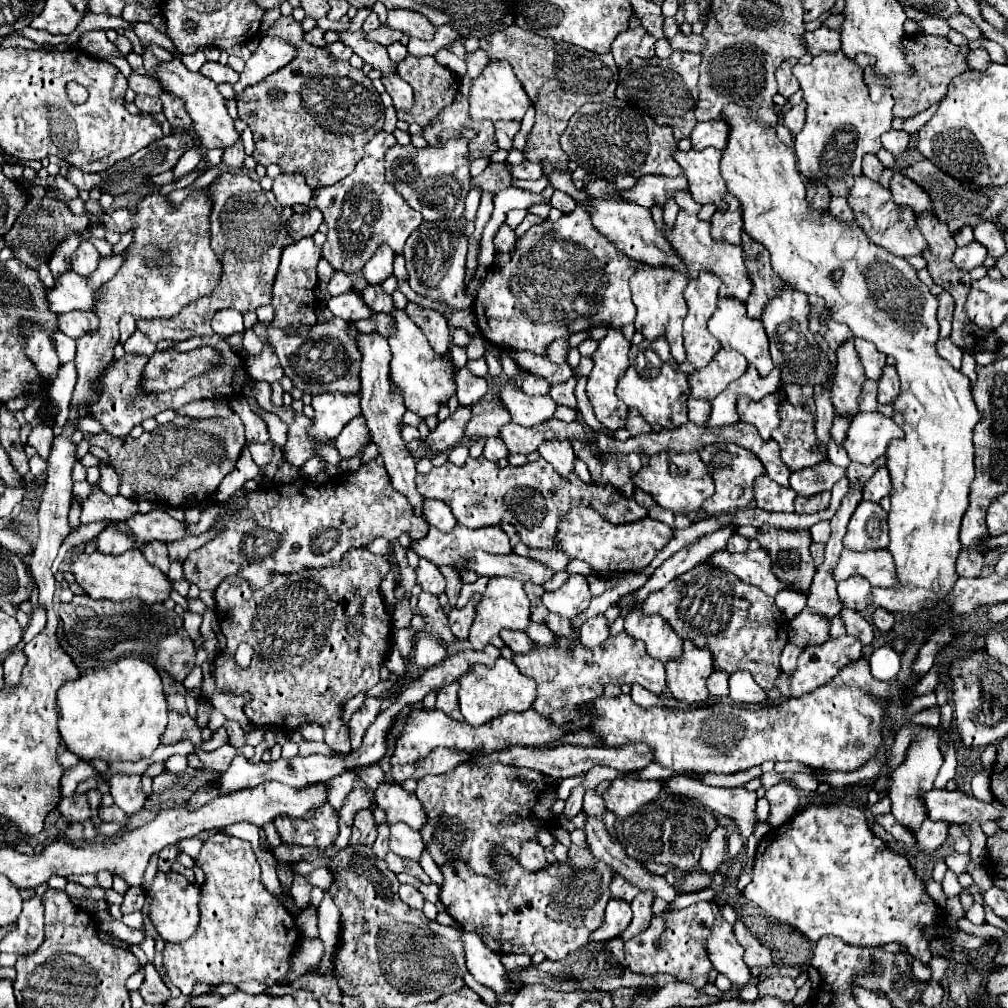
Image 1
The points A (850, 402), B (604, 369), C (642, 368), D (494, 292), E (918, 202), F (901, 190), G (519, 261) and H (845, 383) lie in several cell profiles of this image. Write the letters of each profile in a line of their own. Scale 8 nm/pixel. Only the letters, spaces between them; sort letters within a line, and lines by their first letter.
A H
B
C
D G
E F

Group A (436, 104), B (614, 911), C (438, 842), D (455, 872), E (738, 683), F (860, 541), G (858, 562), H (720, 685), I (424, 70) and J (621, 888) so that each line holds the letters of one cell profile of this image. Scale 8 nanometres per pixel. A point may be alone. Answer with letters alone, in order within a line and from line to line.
A I
B
C
D
E
F
G
H
J

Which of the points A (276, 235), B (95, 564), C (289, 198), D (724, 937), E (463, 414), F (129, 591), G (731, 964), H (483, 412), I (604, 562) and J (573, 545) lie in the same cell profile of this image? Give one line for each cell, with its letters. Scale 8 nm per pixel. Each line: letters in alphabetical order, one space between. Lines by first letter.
A
B F
C
D G
E
H
I J

